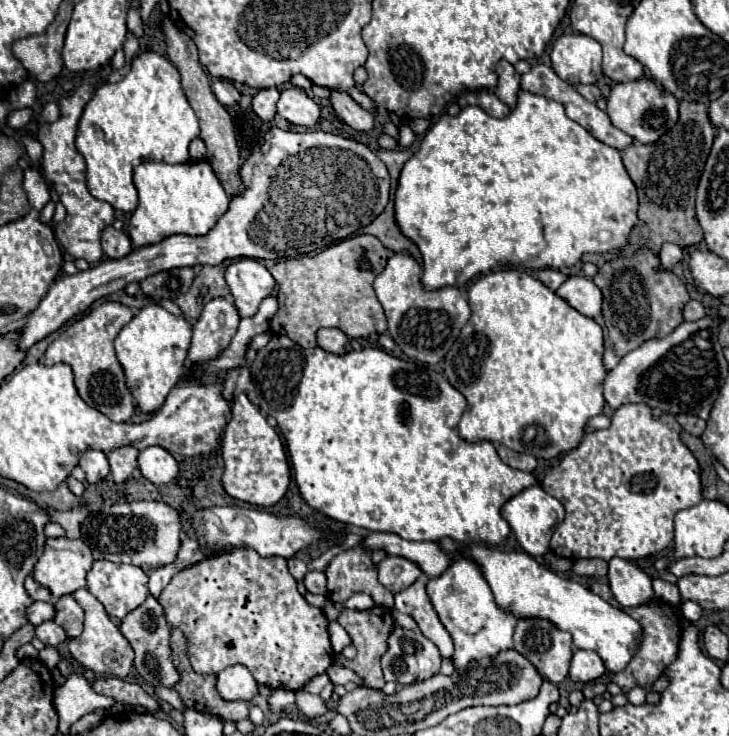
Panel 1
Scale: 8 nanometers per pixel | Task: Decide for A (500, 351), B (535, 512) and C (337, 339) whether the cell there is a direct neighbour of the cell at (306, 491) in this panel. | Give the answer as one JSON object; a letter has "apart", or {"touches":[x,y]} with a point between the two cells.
{"A":{"touches":[463,412]},"B":{"touches":[507,500]},"C":{"touches":[333,352]}}

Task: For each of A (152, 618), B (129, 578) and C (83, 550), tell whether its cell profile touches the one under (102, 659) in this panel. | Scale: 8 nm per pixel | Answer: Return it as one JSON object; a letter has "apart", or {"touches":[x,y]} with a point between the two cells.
{"A":{"touches":[129,643]},"B":{"touches":[101,604]},"C":{"touches":[78,589]}}

